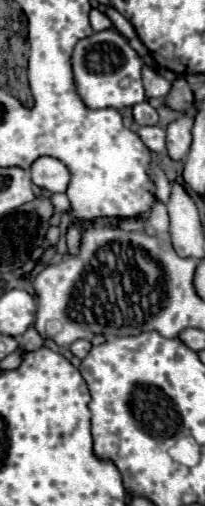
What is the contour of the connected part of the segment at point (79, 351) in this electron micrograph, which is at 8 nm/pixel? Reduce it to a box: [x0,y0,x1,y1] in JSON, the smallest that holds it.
[69,339,91,359]

